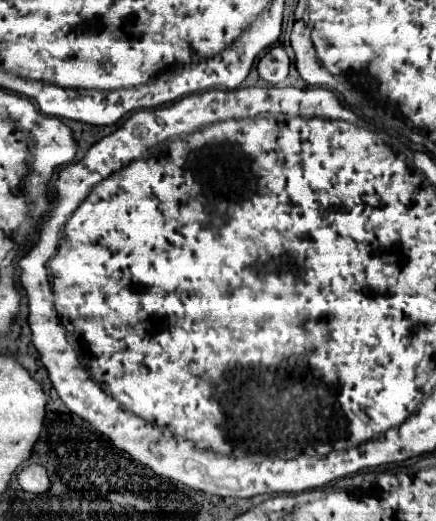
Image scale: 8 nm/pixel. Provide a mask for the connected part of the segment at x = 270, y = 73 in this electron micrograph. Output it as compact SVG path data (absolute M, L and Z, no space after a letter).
M281 46L271 48L257 64L259 76L269 84L281 84L289 74L289 56Z

